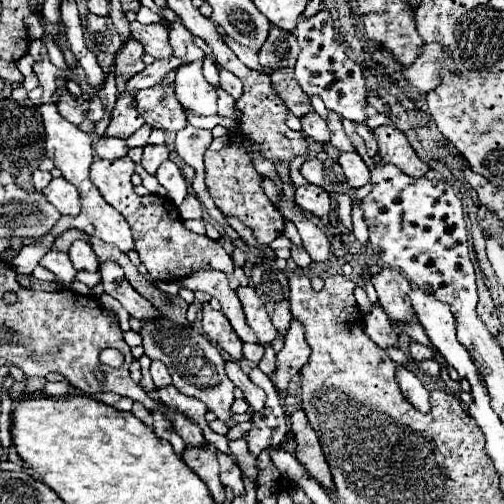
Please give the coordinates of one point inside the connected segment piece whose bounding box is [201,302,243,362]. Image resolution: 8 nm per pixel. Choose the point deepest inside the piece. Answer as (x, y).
(215, 325)

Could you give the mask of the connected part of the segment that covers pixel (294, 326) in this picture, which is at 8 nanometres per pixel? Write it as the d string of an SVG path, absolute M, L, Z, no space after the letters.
M293 318L285 336L285 346L277 354L277 370L273 376L273 384L279 392L283 392L289 380L307 364L309 354L311 352L305 340L305 326Z

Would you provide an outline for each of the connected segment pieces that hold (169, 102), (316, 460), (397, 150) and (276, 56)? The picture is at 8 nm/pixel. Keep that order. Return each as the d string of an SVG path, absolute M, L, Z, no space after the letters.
M161 80L161 84L139 90L135 100L139 114L151 128L179 132L187 126L187 116L173 94L173 84Z
M303 410L293 412L291 418L289 418L289 422L291 422L291 432L293 432L293 436L295 436L295 442L297 442L297 450L295 450L297 460L309 470L309 474L311 474L323 488L333 490L333 480L331 480L329 466L327 466L325 456L323 456L323 452L321 452L317 434L315 434L315 430L311 428L311 424L309 424L305 412L303 412Z
M395 126L375 128L373 134L379 144L379 158L385 160L385 164L395 164L413 178L423 178L429 172L429 166L417 158L405 134L399 132Z
M273 26L265 44L259 50L259 64L271 70L287 68L295 66L297 56L299 56L299 44L295 34Z

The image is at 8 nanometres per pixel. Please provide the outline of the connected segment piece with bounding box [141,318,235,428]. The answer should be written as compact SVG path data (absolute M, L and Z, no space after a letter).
M165 318L157 324L143 322L141 336L143 336L145 354L151 360L165 362L165 366L169 368L169 374L173 378L173 386L179 392L201 400L207 406L207 410L211 410L217 416L217 420L221 420L227 428L235 426L235 422L231 418L233 416L231 404L235 400L235 396L233 396L235 386L227 378L225 360L223 360L221 352L205 336L201 336L199 332L185 328L181 324L173 324L171 320L165 320Z

